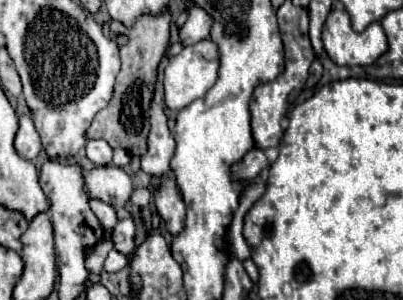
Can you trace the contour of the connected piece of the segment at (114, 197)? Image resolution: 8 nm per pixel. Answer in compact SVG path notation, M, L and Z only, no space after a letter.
M115 165L95 167L85 175L85 187L89 197L101 199L113 207L123 207L133 193L131 177Z

